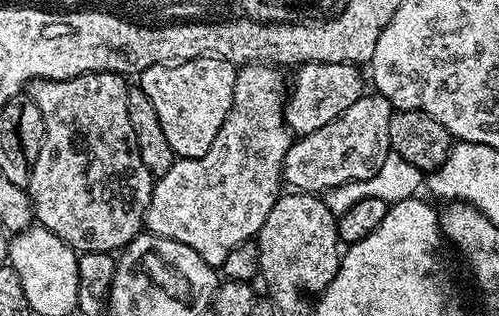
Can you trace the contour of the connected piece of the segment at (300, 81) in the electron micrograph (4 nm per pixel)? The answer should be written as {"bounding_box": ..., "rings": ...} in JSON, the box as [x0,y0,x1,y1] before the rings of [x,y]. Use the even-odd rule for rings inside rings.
{"bounding_box":[285,61,365,134],"rings":[[[308,61],[300,64],[295,71],[295,94],[292,97],[290,94],[289,108],[285,113],[285,124],[292,134],[312,133],[333,123],[333,119],[349,111],[349,107],[353,107],[353,103],[364,96],[365,77],[359,74],[360,70],[354,65]]]}

